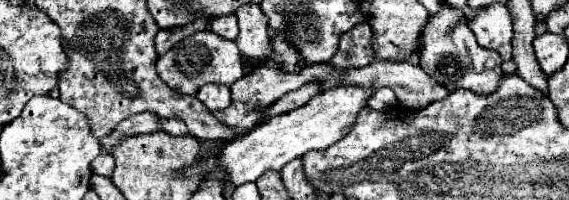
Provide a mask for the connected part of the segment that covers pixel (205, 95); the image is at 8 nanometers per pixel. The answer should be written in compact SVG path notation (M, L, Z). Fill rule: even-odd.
M206 84L198 90L196 98L212 112L224 110L226 106L230 106L230 88L218 84Z

